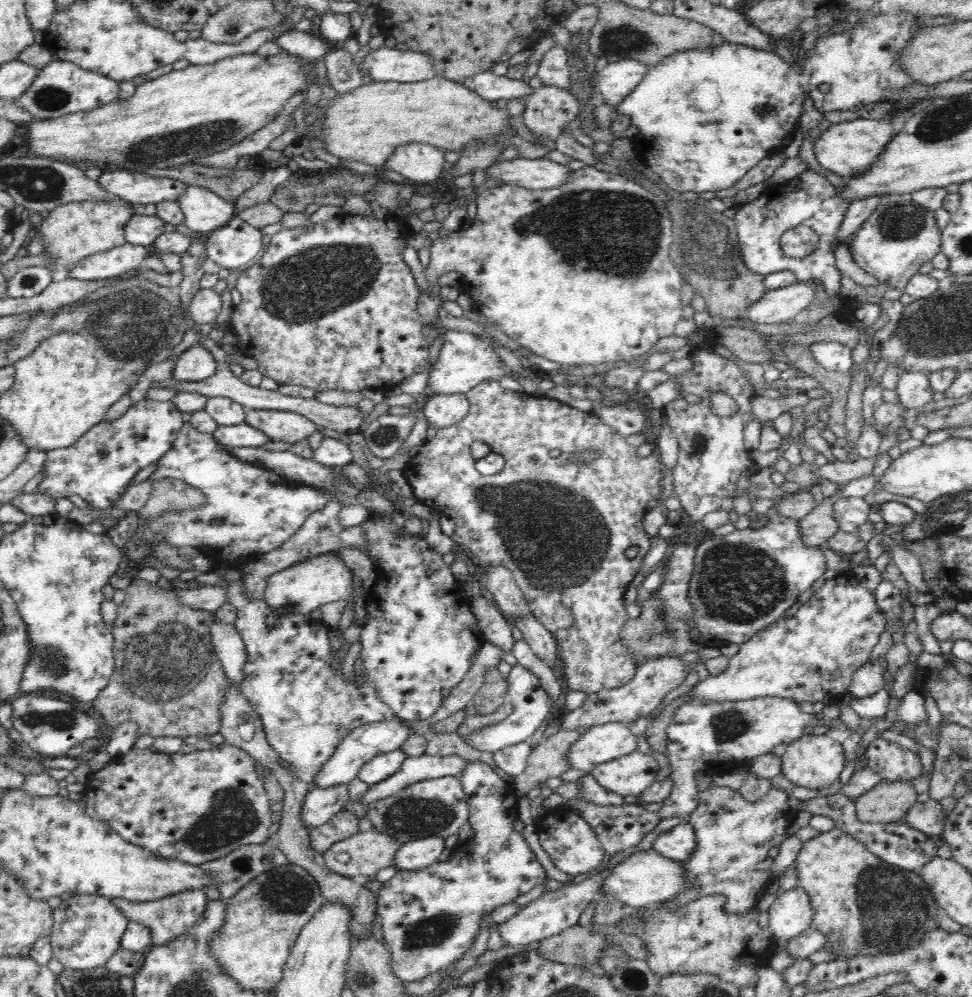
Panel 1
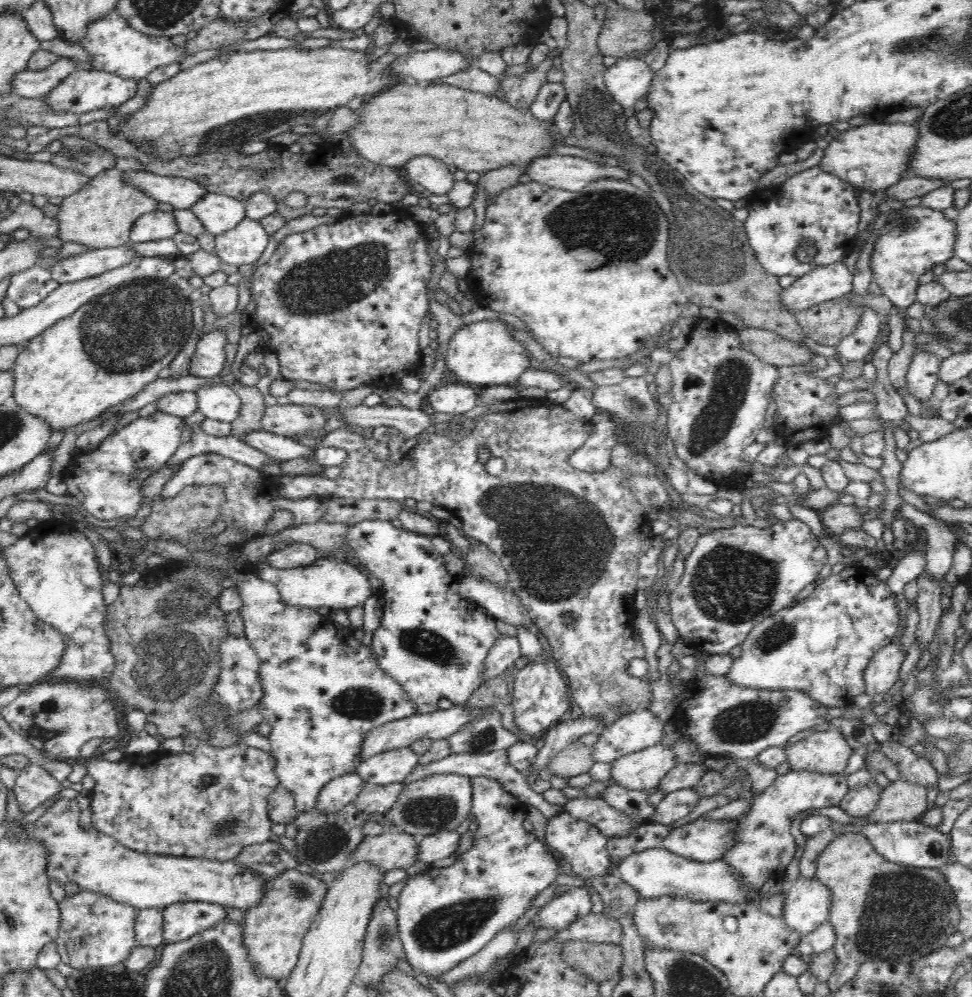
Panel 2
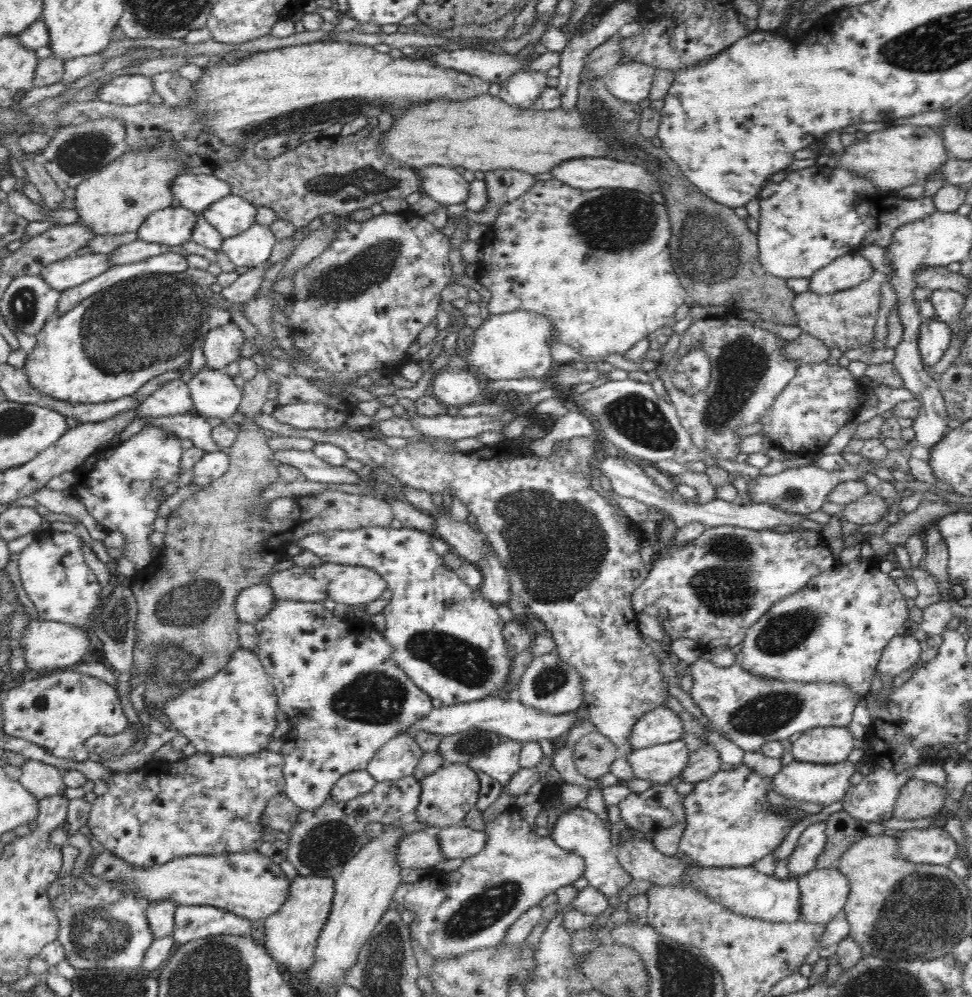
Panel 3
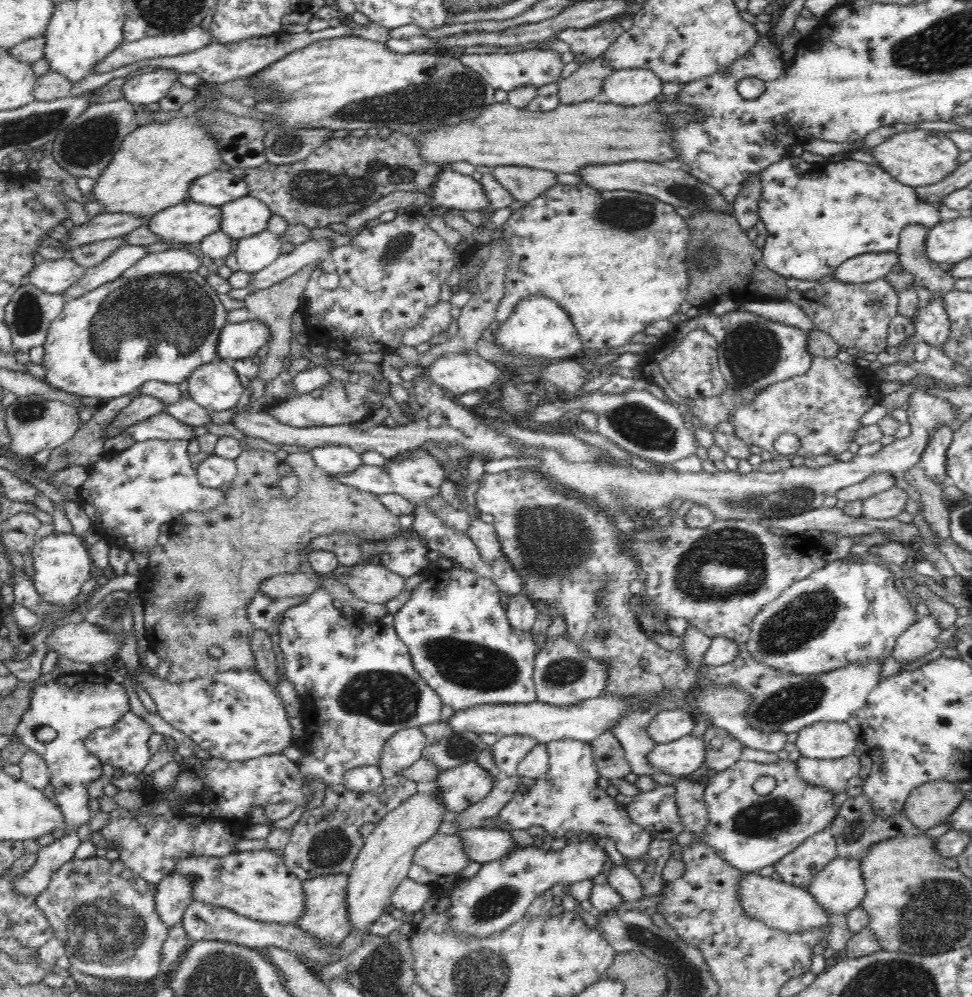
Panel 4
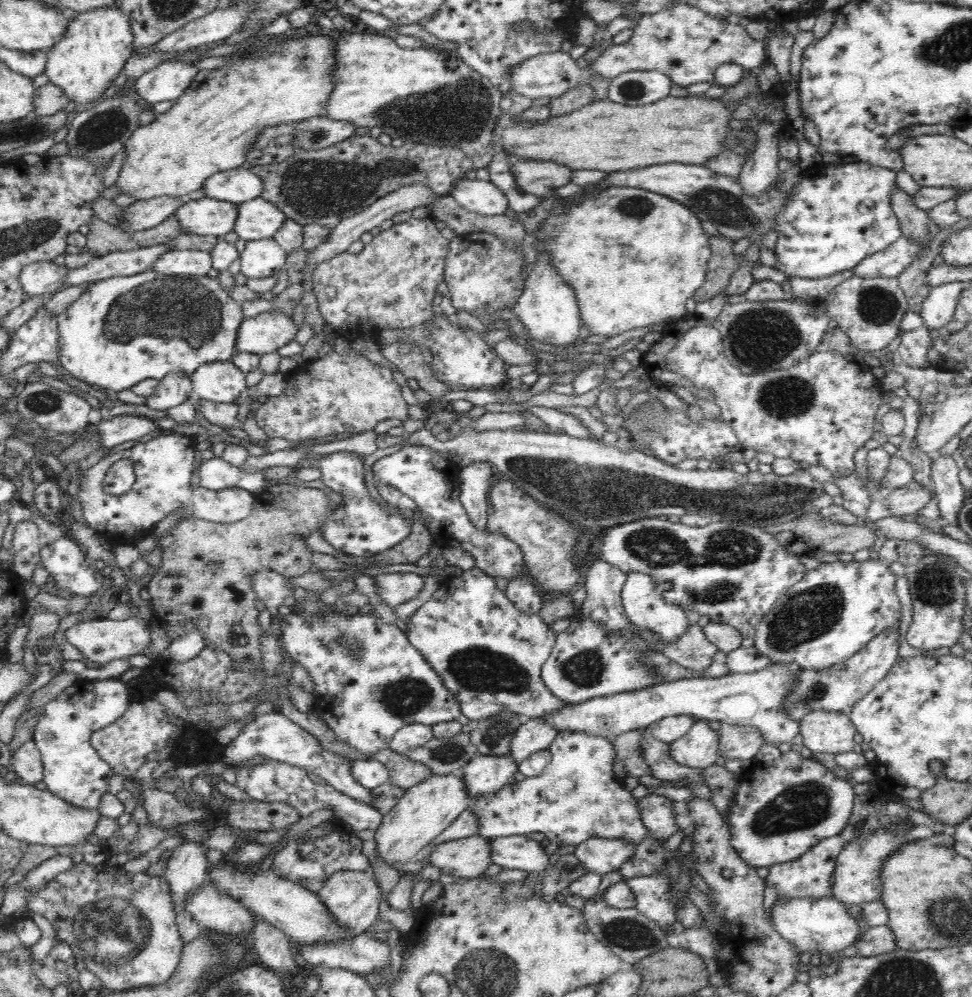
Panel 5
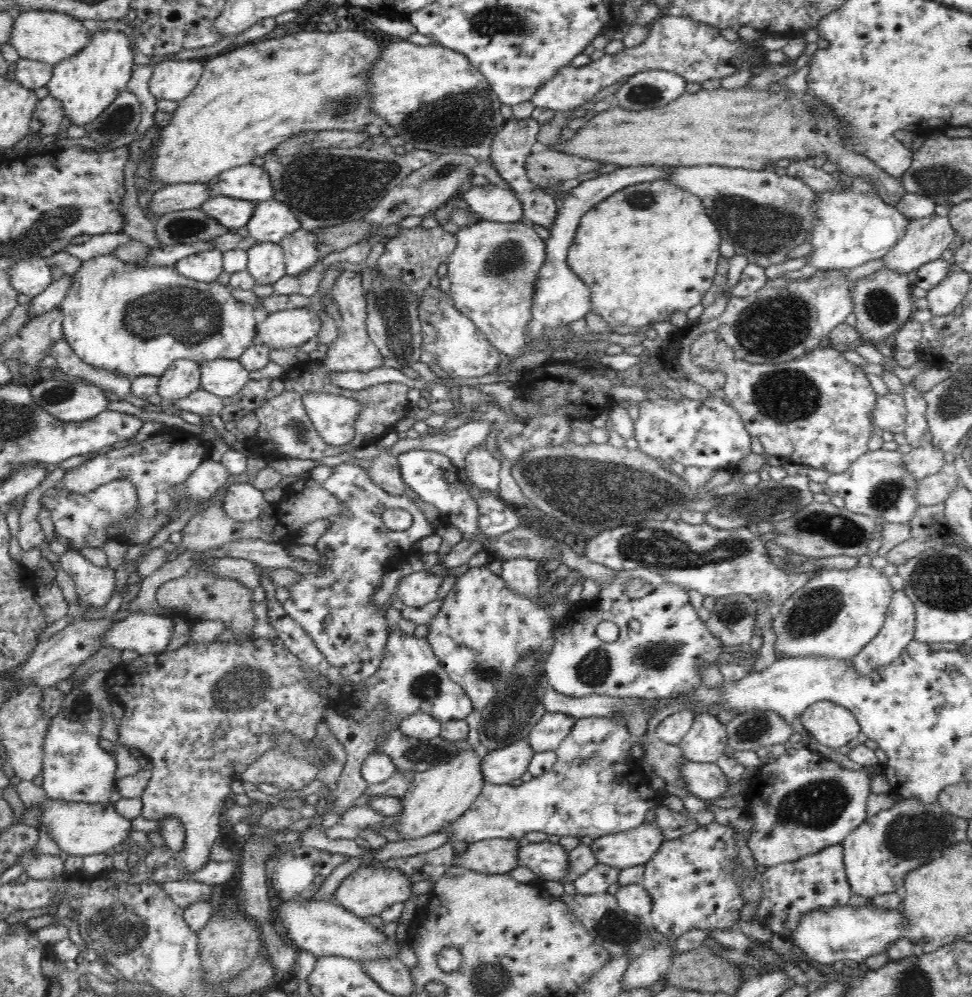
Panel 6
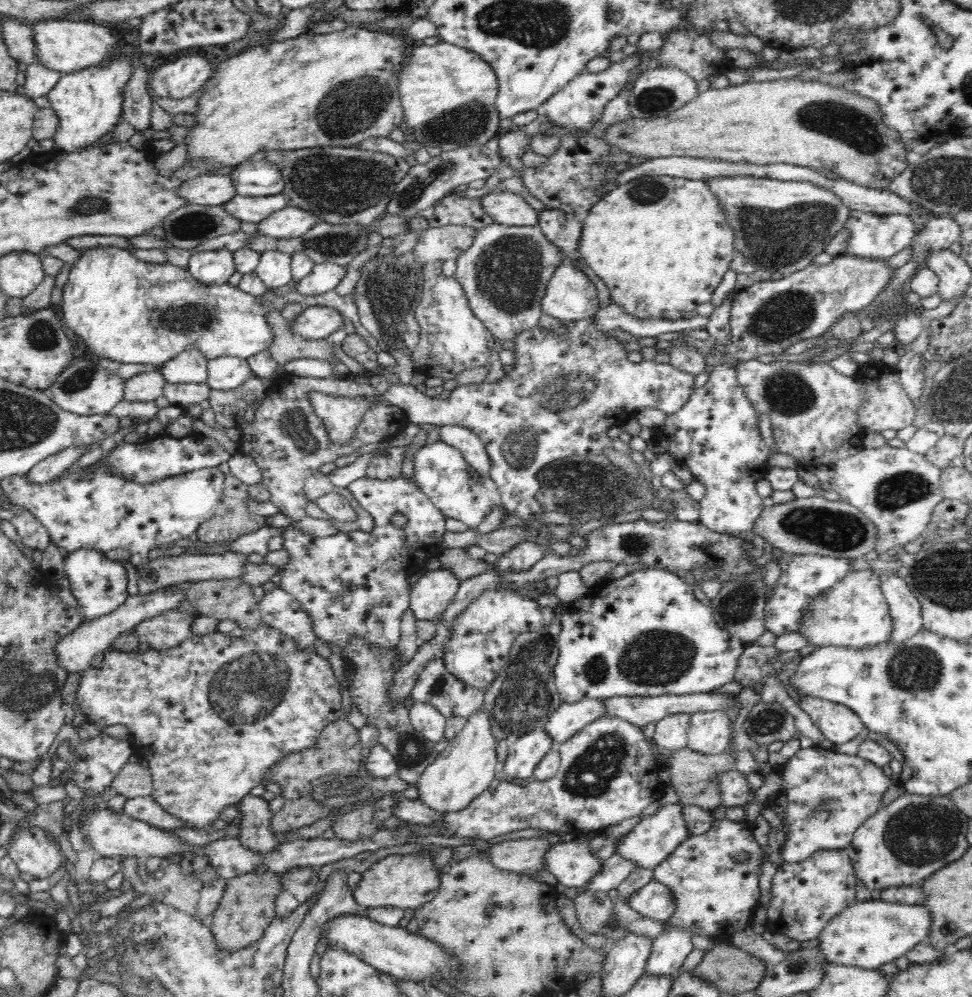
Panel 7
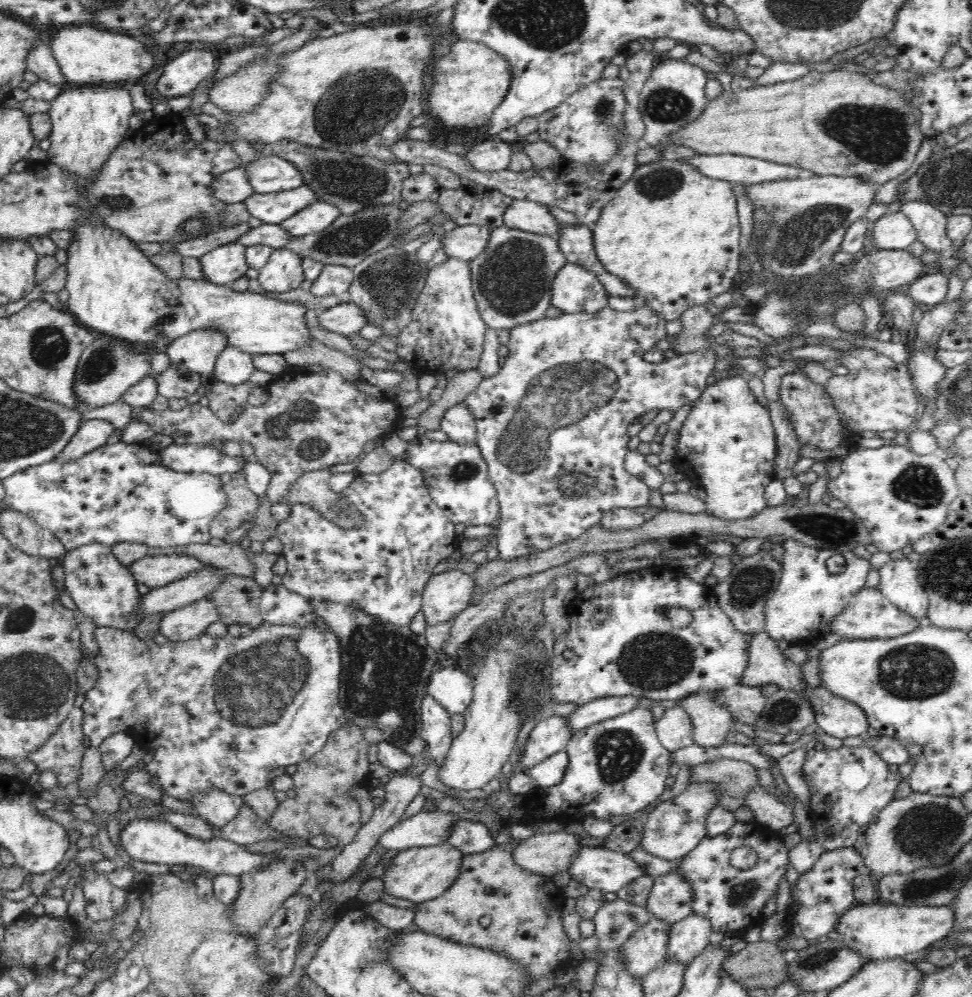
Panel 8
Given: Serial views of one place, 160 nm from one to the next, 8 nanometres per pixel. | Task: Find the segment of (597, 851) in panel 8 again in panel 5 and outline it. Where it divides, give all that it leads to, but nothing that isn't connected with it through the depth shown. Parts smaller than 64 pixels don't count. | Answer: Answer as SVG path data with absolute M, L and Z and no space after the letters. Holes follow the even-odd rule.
M497 836L488 839L491 862L503 869L544 873L549 871L549 856L540 842L528 836Z

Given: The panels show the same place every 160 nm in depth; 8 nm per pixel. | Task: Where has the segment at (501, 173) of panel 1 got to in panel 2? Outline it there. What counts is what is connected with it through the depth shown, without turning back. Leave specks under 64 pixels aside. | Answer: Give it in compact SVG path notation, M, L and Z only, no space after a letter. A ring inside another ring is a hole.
M569 155L533 158L524 174L533 182L572 192L578 192L594 180L630 180L628 172L619 166L600 165L586 158Z

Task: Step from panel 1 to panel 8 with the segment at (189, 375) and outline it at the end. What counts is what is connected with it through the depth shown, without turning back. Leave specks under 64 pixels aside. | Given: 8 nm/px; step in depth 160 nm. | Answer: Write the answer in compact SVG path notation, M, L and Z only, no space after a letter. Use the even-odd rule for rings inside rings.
M353 302L339 303L328 308L318 316L318 323L325 330L350 336L353 332L360 332L362 327L368 323L362 309Z

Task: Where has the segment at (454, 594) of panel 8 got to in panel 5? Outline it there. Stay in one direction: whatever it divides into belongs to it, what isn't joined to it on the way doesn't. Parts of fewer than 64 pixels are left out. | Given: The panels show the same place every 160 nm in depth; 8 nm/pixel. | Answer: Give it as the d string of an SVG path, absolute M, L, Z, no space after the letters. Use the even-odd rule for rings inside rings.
M376 574L373 577L376 581L376 593L380 601L387 605L396 606L403 602L410 601L420 594L426 580L418 574Z

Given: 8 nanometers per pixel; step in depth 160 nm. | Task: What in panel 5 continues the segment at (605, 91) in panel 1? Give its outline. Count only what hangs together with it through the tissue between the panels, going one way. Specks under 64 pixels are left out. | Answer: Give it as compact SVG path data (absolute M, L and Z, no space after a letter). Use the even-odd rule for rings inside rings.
M630 71L609 80L608 98L617 104L640 107L668 98L672 79L657 71Z

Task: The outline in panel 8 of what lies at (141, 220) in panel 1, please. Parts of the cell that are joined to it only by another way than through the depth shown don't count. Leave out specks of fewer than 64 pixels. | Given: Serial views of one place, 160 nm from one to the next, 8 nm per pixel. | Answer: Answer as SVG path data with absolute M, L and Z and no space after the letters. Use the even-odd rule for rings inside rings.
M300 186L268 194L255 192L243 203L251 216L264 224L280 224L316 200L318 198L311 188Z

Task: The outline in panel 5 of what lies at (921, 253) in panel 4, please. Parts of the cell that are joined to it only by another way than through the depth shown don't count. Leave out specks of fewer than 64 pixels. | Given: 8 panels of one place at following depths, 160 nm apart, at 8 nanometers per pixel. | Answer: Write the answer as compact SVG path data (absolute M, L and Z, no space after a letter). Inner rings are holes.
M902 189L894 190L890 202L899 220L902 231L901 236L911 238L914 242L919 242L923 248L928 246L928 222L927 212L918 208L913 198Z

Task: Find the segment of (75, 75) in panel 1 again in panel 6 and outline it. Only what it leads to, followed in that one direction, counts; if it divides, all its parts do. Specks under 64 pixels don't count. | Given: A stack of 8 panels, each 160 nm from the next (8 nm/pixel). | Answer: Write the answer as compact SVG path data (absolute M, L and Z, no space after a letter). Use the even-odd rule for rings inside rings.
M196 59L162 61L153 67L149 90L157 100L184 100L190 96L202 74L204 66Z

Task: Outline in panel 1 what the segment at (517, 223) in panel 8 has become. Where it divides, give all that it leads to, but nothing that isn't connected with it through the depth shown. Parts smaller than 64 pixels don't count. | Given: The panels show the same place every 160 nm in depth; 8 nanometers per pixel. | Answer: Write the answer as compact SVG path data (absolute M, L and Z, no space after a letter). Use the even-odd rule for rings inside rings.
M411 142L397 146L380 169L390 169L411 183L434 184L447 169L445 152L428 143Z

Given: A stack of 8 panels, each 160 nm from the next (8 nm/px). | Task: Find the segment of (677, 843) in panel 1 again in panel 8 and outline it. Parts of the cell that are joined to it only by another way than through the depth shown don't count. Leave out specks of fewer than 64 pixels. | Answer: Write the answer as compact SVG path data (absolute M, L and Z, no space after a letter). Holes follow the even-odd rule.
M842 745L838 749L807 750L805 748L805 751L806 758L802 766L802 773L810 791L811 800L808 810L809 818L815 828L815 840L802 840L789 850L789 862L800 875L812 870L823 851L853 846L859 835L859 830L875 819L885 806L895 800L894 794L902 780L899 771L890 771L889 764L869 747Z

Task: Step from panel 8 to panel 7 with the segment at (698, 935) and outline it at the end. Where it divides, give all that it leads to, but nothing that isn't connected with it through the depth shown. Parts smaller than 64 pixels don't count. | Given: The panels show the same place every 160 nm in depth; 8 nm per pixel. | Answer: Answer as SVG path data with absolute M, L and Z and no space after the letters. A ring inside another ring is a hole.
M672 926L665 928L652 943L652 950L646 961L645 975L671 975L678 970L686 956L692 952L692 936L696 935L685 928Z

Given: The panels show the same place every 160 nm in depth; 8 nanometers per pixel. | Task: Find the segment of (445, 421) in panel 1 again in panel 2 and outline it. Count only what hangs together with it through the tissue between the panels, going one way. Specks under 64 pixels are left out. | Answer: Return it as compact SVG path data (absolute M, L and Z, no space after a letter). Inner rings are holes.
M451 383L433 389L428 401L435 412L461 415L476 408L477 387L470 384Z

